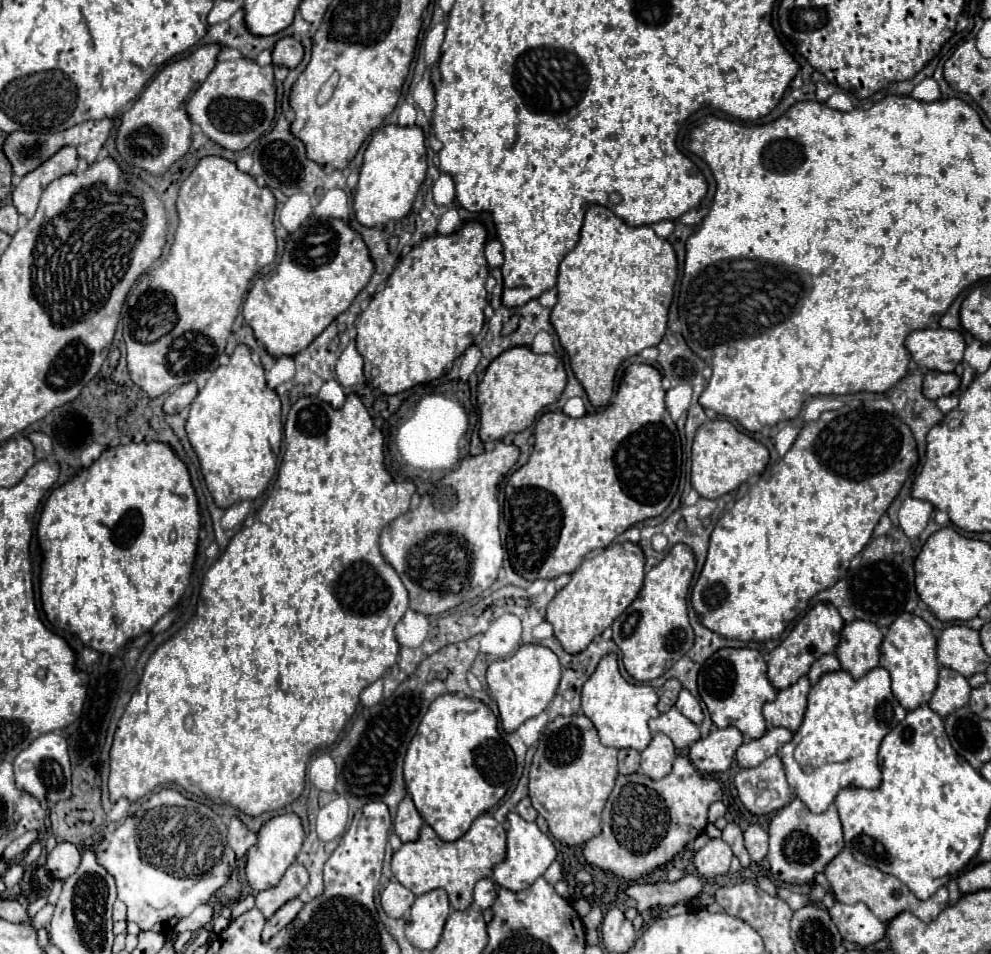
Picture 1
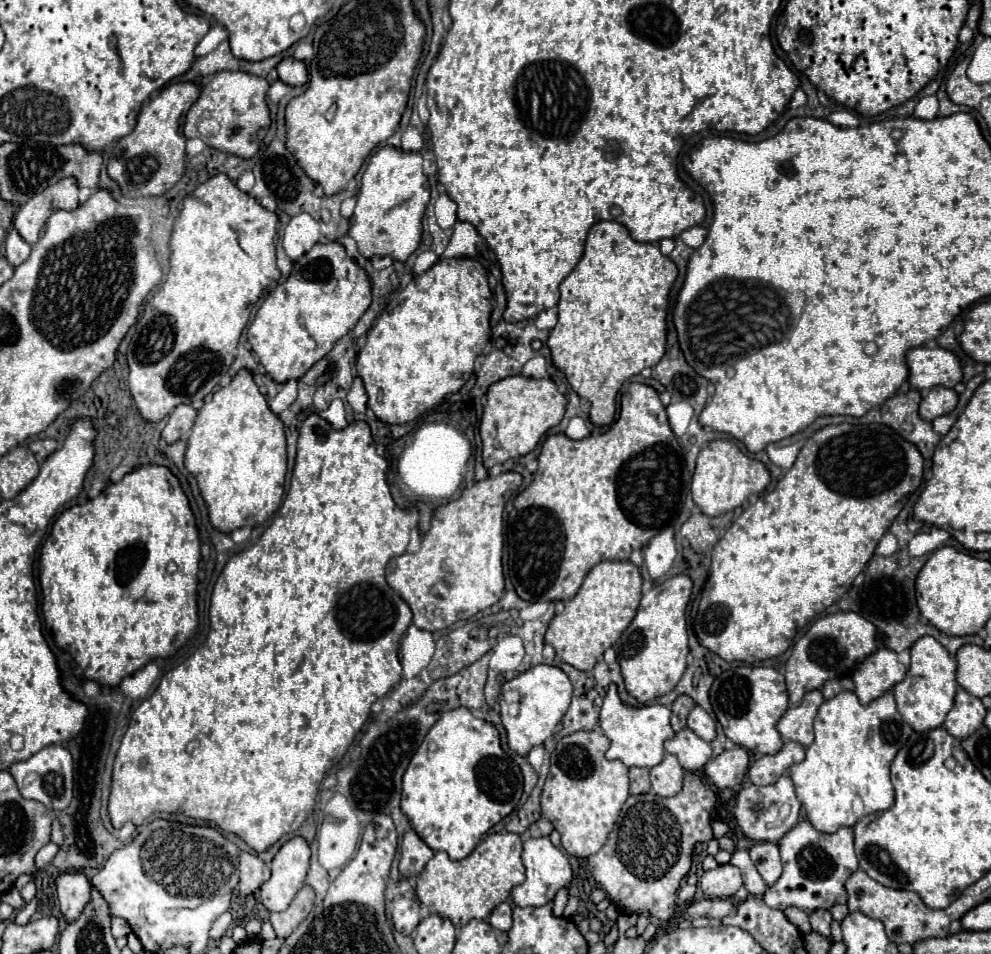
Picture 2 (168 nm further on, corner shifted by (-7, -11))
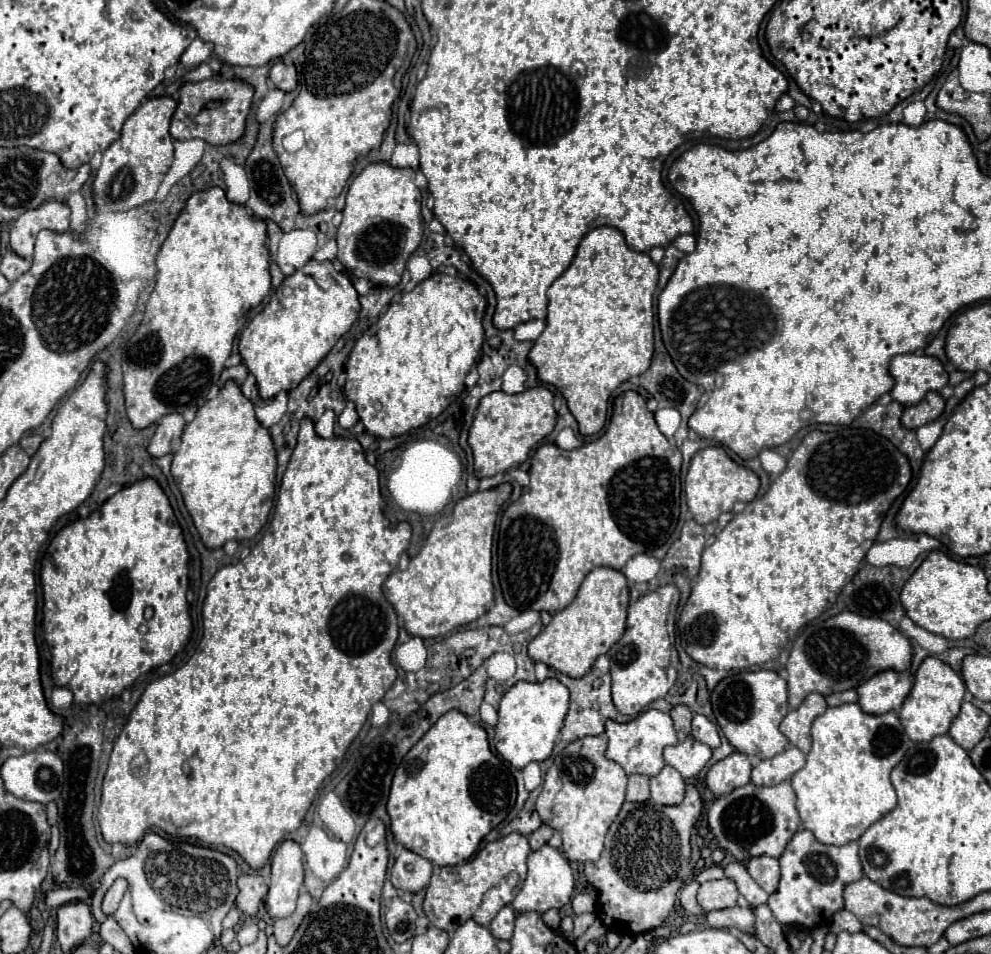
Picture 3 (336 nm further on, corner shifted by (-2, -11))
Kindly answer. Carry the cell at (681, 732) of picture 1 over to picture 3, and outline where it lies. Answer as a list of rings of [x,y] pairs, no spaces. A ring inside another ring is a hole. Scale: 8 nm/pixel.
[[[691,735],[685,741],[673,747],[667,747],[663,753],[665,753],[667,765],[675,767],[685,779],[695,777],[711,759],[711,749],[699,743],[697,739],[693,739]]]

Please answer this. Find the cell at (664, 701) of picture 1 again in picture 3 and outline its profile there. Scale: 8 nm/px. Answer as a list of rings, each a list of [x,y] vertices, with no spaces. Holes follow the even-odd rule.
[[[675,705],[671,711],[669,711],[671,719],[673,719],[673,727],[675,731],[679,733],[679,741],[683,741],[685,737],[689,737],[691,733],[691,719],[693,719],[693,711],[687,707],[687,705]]]

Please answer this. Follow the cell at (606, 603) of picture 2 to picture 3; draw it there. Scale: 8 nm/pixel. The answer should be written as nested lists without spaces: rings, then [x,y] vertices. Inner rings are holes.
[[[595,567],[587,573],[581,589],[571,605],[555,613],[551,623],[529,643],[529,655],[565,675],[585,675],[595,659],[607,653],[623,635],[625,619],[629,609],[629,583],[627,577],[611,567]]]

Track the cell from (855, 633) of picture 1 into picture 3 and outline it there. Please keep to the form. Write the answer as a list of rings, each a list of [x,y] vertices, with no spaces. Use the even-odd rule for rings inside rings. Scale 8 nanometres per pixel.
[[[885,669],[875,673],[863,685],[857,687],[859,705],[865,713],[887,713],[901,707],[903,699],[907,697],[913,681],[907,673],[897,673],[893,669]]]

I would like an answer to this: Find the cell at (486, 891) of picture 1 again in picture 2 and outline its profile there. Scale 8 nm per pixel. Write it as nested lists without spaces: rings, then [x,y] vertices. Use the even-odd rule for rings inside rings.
[[[500,903],[490,915],[490,925],[494,929],[508,931],[512,927],[512,905],[510,903]]]

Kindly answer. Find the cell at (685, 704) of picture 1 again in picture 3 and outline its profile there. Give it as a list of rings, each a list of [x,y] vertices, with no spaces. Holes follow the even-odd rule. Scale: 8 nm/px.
[[[695,715],[693,717],[693,729],[691,729],[691,735],[697,739],[697,741],[701,741],[701,743],[705,743],[707,747],[711,747],[711,749],[715,749],[715,747],[719,747],[719,733],[717,733],[717,727],[705,717],[705,715]]]

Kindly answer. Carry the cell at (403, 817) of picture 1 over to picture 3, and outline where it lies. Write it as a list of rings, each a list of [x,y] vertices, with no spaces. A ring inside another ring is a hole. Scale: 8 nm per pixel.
[[[403,849],[399,853],[399,857],[395,859],[393,871],[391,871],[391,883],[397,889],[403,889],[407,893],[417,893],[421,889],[425,889],[425,885],[431,879],[431,871],[433,871],[433,863],[423,859],[421,855]],[[405,865],[413,865],[413,871],[405,871]]]

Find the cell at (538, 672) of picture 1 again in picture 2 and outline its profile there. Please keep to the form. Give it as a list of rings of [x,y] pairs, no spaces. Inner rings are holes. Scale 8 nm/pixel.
[[[536,665],[526,673],[506,681],[498,697],[502,725],[506,729],[508,747],[518,755],[528,755],[532,747],[542,745],[554,735],[556,725],[564,717],[572,697],[572,683],[564,671],[552,665]]]

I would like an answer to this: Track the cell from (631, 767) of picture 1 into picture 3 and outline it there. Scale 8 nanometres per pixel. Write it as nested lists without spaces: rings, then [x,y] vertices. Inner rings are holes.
[[[629,775],[627,801],[647,801],[649,799],[649,777],[647,775]]]

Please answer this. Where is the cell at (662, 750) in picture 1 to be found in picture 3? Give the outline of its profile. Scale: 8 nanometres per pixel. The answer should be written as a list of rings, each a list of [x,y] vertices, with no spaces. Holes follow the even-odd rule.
[[[665,765],[655,777],[651,777],[651,799],[655,803],[663,805],[681,803],[683,791],[685,791],[685,779],[671,765]]]

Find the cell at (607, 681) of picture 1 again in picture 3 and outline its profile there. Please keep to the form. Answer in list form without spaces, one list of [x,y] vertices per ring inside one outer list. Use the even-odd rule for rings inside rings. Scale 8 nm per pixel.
[[[649,709],[641,715],[637,715],[629,723],[617,723],[613,719],[607,719],[605,721],[605,735],[609,739],[605,757],[619,763],[627,775],[631,775],[631,773],[641,773],[641,775],[647,775],[647,777],[657,775],[665,765],[663,749],[667,745],[677,743],[677,735],[675,735],[673,721],[671,721],[669,713],[663,713],[663,711],[657,711],[657,709]]]

